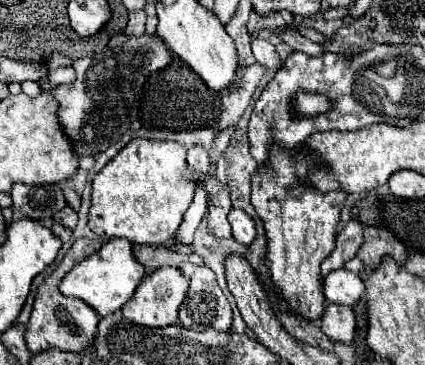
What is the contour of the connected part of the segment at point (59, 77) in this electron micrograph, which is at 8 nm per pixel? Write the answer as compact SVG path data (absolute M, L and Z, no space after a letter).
M65 66L65 68L57 68L57 70L51 70L47 74L47 82L57 88L61 84L71 84L75 80L75 70L71 66Z

